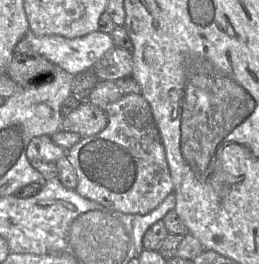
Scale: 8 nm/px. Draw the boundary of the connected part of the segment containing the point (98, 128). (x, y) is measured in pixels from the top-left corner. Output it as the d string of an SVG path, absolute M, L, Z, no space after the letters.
M84 100L75 110L63 117L62 129L75 132L84 138L100 133L107 123L105 111Z

